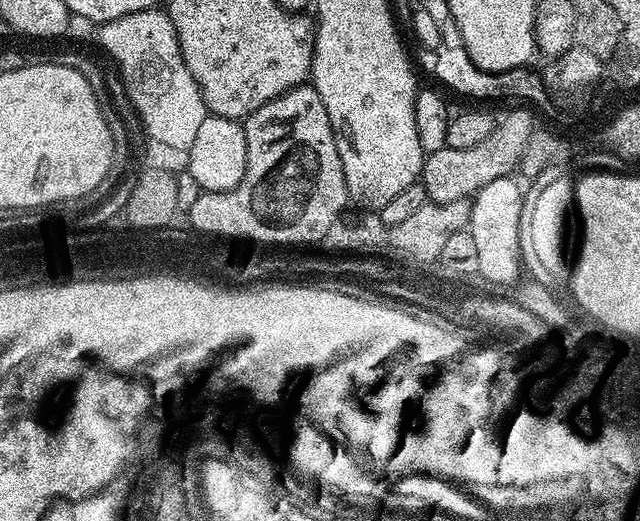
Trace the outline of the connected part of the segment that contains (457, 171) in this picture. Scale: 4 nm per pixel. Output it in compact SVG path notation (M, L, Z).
M513 108L510 113L497 120L494 131L482 139L482 143L474 147L447 147L427 154L424 158L422 184L428 193L428 200L438 203L450 203L471 198L486 183L494 183L494 179L502 179L513 172L513 161L523 149L528 134L528 117L519 109Z

